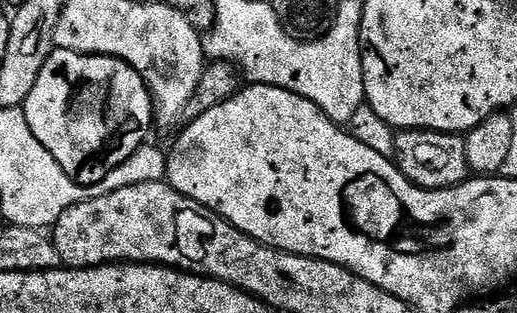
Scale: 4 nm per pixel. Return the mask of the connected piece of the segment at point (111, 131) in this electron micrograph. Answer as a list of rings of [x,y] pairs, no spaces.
[[[64,50],[50,53],[49,57],[44,57],[39,78],[35,78],[35,87],[31,89],[31,94],[27,94],[23,105],[27,124],[35,138],[72,180],[80,185],[97,184],[150,139],[149,127],[152,129],[155,121],[149,86],[145,77],[124,60]]]

